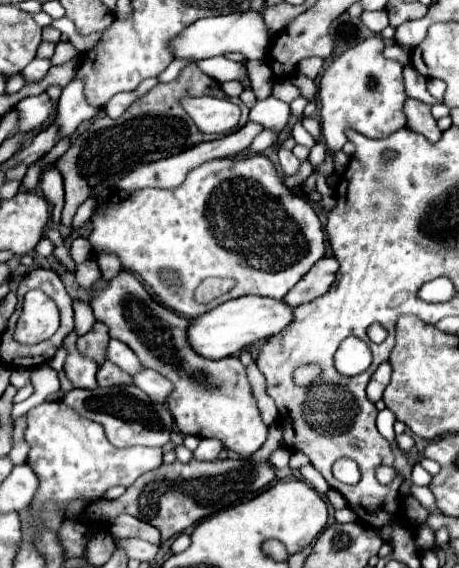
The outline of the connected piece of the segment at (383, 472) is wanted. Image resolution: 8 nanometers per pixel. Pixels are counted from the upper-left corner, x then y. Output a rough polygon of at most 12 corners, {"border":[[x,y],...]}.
{"border":[[380,466],[376,478],[390,484],[398,472],[392,466]]}

